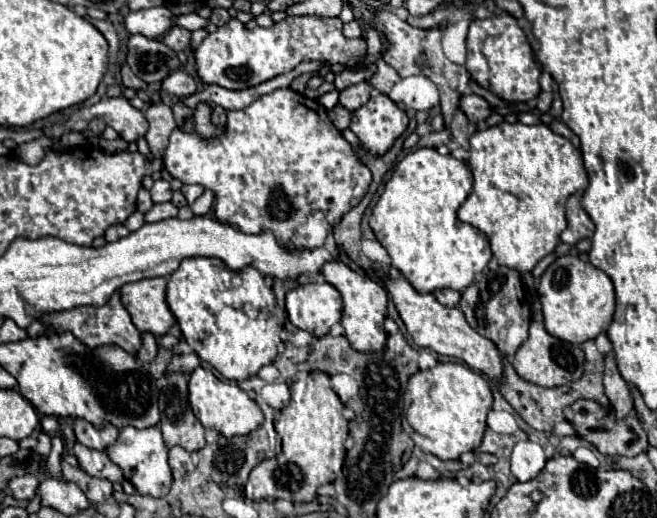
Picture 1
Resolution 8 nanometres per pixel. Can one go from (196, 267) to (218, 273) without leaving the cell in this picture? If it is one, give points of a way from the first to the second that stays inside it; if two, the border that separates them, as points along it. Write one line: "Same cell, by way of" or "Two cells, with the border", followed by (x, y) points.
Same cell, by way of (207, 270)

